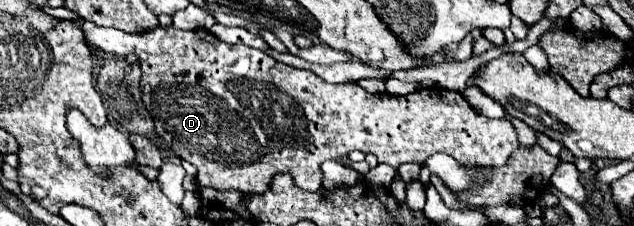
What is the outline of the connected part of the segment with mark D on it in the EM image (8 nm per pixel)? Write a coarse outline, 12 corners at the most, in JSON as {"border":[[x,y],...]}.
{"border":[[208,30],[84,40],[136,54],[156,134],[198,184],[316,192],[378,164],[504,166],[508,120],[460,92],[368,94]]}

